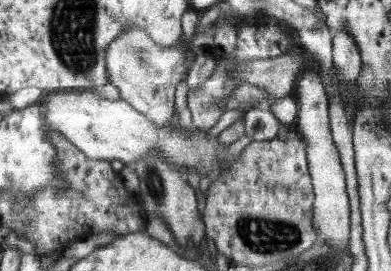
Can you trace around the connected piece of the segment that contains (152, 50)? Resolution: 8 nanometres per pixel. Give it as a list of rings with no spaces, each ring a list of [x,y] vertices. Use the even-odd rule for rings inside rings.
[[[213,23],[207,32],[196,34],[191,46],[185,50],[181,43],[171,47],[156,44],[143,28],[125,29],[125,32],[117,40],[113,40],[108,48],[109,82],[120,90],[121,99],[131,103],[137,110],[153,119],[155,124],[169,125],[173,116],[173,106],[175,106],[177,84],[188,80],[189,71],[197,57],[210,55],[217,50],[213,44],[215,32],[217,32],[217,24]]]

